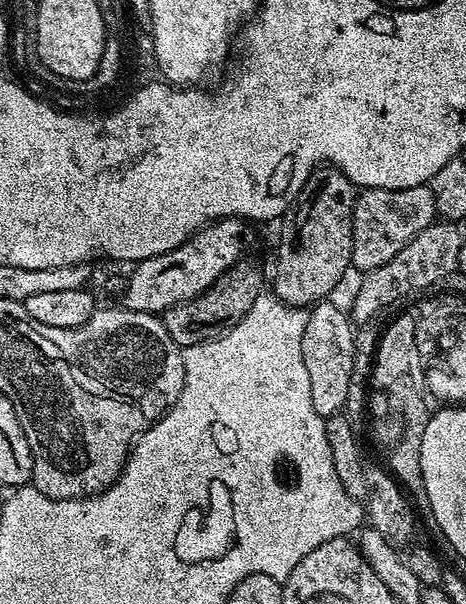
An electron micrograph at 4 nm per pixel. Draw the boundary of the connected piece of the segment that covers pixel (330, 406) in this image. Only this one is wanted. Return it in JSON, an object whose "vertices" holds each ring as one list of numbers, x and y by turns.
{"vertices":[[321,301,308,311,308,320,306,321,306,333,302,337,302,357,306,361,306,371,310,373,310,401,314,405,314,413,323,415,325,417,331,417,341,414,345,410,344,406,348,403,348,394,352,391,352,370,356,367,356,335,354,332,354,324,350,318,349,312,344,311,340,307,335,307,332,301]]}

